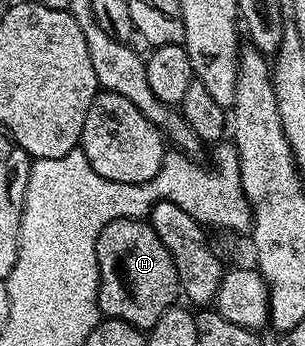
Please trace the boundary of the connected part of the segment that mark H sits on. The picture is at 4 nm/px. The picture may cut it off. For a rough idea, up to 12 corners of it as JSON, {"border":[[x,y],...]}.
{"border":[[144,219],[97,239],[102,317],[148,330],[179,296]]}

